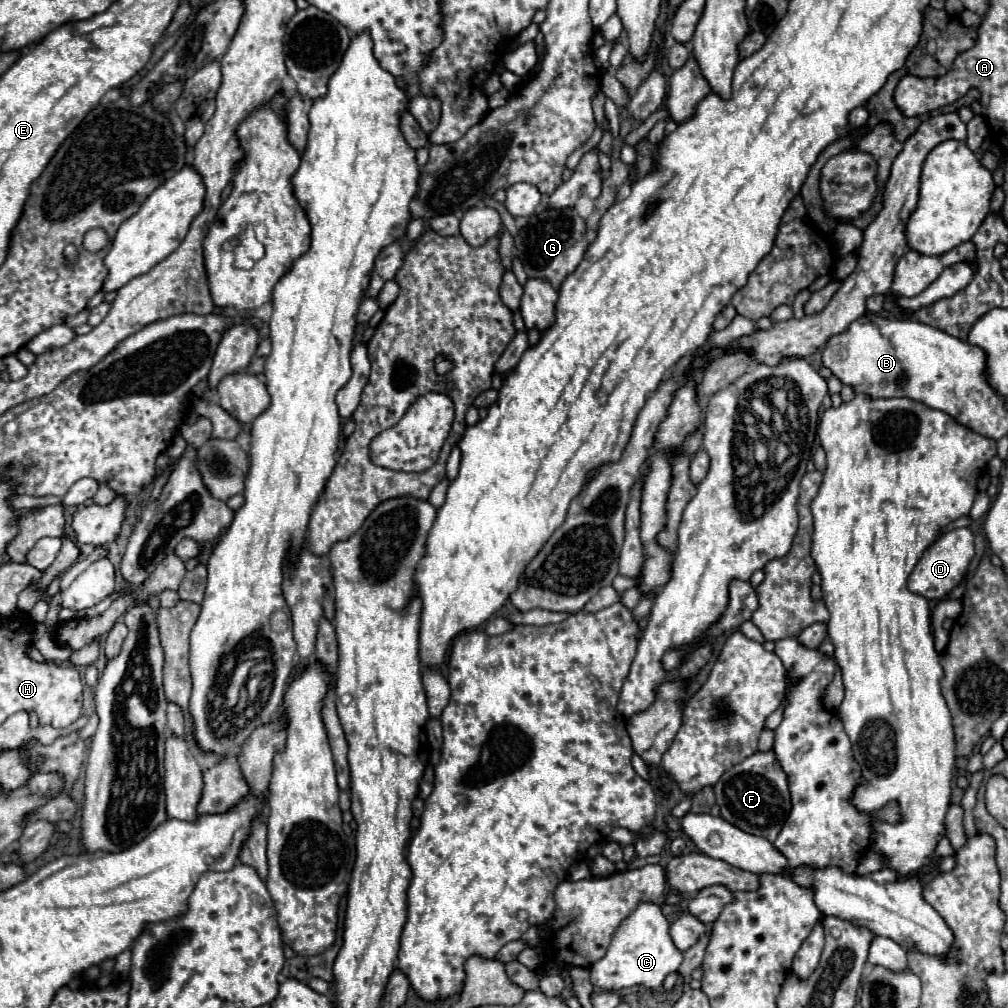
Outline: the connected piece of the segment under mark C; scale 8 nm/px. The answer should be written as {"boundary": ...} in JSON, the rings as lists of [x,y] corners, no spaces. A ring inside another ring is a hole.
{"boundary":[[[640,902],[636,910],[618,926],[606,956],[590,966],[590,982],[602,990],[622,990],[636,984],[658,988],[668,974],[678,970],[680,964],[682,952],[670,940],[668,920],[664,918],[660,906],[652,902]]]}

